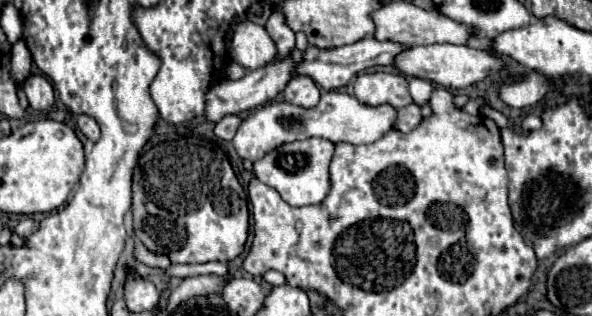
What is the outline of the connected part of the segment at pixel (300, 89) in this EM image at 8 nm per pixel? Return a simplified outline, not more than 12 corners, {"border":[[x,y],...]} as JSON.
{"border":[[294,76],[284,100],[314,108],[320,90],[308,76]]}

